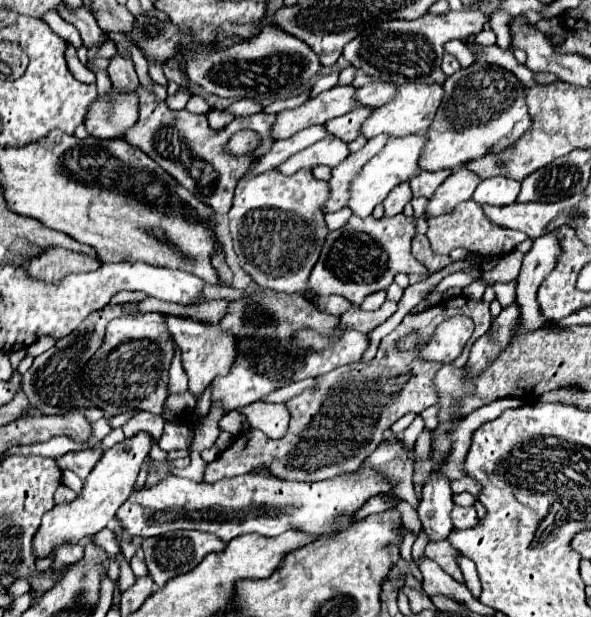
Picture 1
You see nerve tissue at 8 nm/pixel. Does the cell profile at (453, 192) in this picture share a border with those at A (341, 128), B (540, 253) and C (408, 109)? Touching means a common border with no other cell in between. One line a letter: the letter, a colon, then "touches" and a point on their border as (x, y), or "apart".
A: apart
B: apart
C: apart

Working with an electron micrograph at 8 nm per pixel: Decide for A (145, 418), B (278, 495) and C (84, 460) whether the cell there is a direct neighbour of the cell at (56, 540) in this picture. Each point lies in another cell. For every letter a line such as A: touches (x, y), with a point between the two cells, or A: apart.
A: touches (146, 435)
B: touches (124, 502)
C: touches (95, 465)

